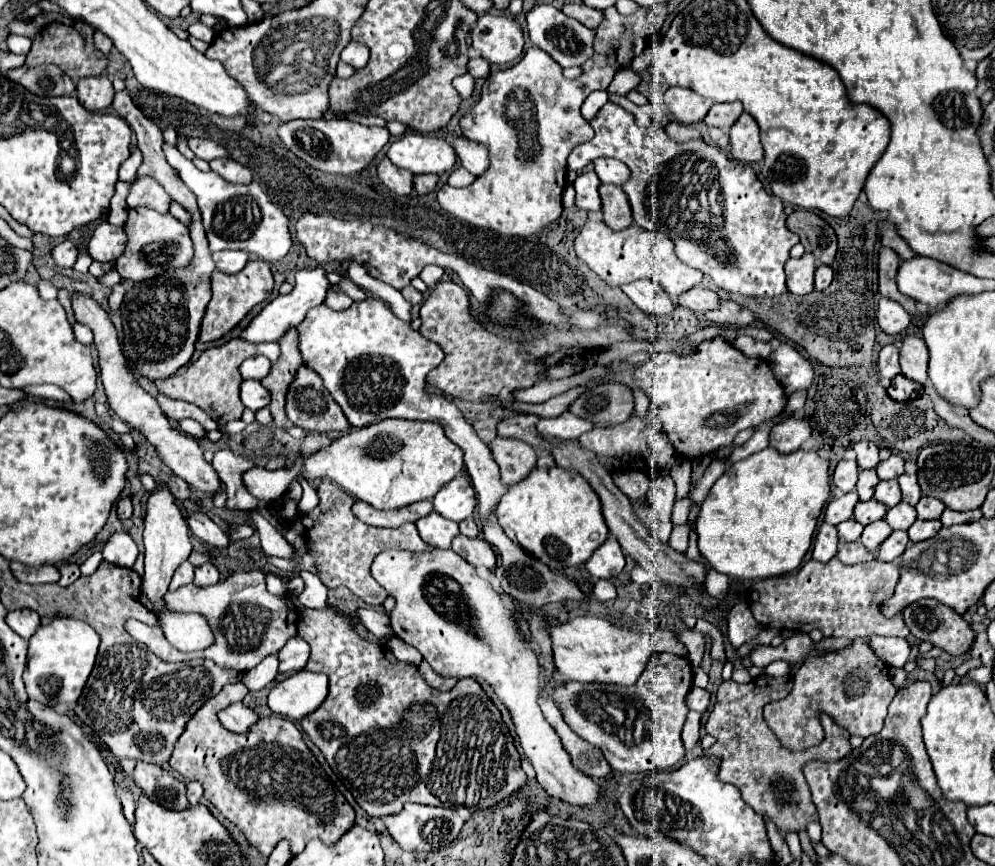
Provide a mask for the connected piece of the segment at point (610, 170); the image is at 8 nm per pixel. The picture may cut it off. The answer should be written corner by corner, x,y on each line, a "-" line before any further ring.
599,158
595,160
595,172
603,184
617,184
621,186
629,178
629,170
623,162
615,158

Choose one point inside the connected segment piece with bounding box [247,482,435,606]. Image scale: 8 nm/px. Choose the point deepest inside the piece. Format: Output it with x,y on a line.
329,541

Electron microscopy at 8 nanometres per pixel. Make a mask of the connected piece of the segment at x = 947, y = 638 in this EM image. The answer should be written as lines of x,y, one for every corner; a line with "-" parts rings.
919,600
919,602
913,602
911,606
907,606
907,610
903,610
903,622
917,640
927,640
935,648
941,648
941,650
949,652
951,656
967,654
975,642
975,634
969,628
969,624
955,610
951,610
949,606
935,602
935,600

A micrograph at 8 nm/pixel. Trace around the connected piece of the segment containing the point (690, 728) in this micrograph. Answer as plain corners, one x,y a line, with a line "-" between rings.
689,712
683,732
681,732
681,740
687,750
691,750
699,742
699,728
701,728
701,716
695,712

